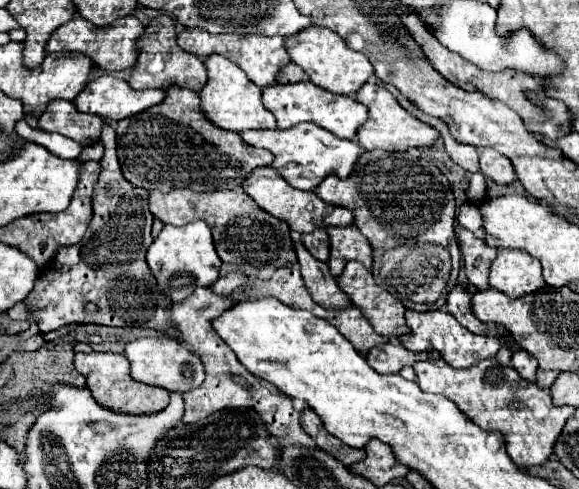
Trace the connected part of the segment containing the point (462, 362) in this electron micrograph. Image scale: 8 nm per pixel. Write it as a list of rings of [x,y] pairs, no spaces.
[[[438,309],[438,311],[428,311],[428,313],[418,313],[418,311],[406,311],[406,323],[410,327],[410,335],[412,337],[400,337],[402,347],[406,347],[408,351],[438,351],[442,355],[442,359],[456,367],[456,369],[466,369],[472,367],[484,359],[490,359],[496,355],[496,351],[500,349],[502,341],[498,337],[482,337],[482,335],[474,335],[468,329],[464,329],[448,311]]]

